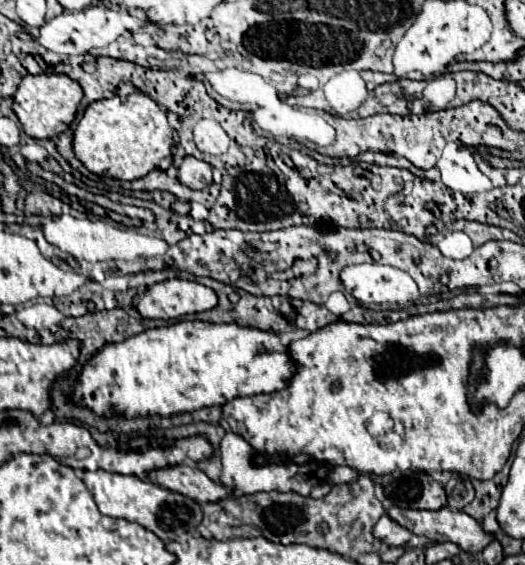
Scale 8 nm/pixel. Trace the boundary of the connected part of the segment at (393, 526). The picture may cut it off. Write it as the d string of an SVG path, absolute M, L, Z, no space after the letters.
M383 514L377 520L377 524L373 528L373 534L381 542L385 542L387 546L405 546L409 542L409 538L411 538L411 532L407 528L403 528L401 524L397 524L395 520L391 520L387 514Z

